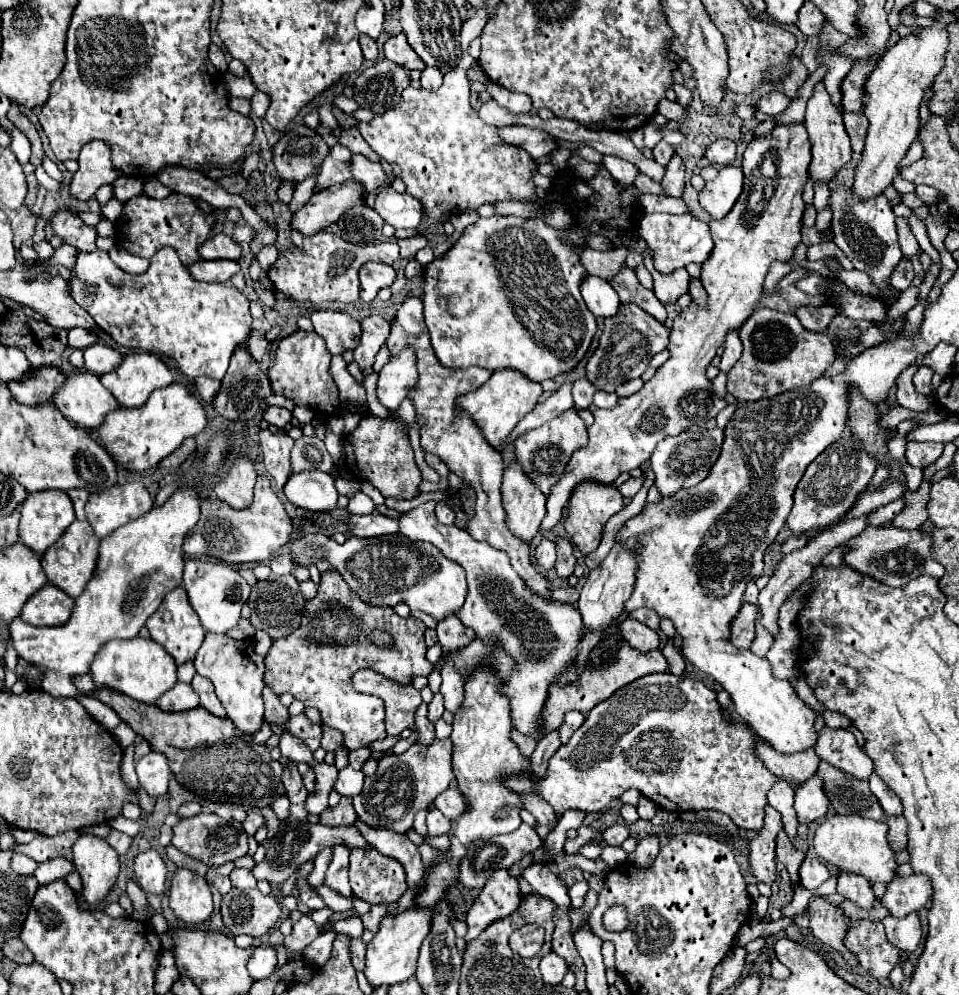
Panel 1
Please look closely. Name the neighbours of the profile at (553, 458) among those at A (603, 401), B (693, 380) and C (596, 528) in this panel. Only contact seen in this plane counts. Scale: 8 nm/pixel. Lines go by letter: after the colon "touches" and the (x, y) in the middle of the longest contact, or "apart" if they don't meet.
A: apart
B: touches (569, 459)
C: apart

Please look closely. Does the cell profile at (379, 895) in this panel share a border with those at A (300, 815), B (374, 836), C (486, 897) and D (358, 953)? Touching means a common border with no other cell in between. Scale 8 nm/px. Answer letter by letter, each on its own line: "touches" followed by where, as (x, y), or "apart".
A: touches (362, 849)
B: touches (396, 861)
C: apart
D: apart

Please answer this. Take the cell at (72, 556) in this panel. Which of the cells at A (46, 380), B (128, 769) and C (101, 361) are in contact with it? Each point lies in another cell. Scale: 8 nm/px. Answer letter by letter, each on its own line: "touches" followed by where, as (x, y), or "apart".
A: apart
B: apart
C: apart

